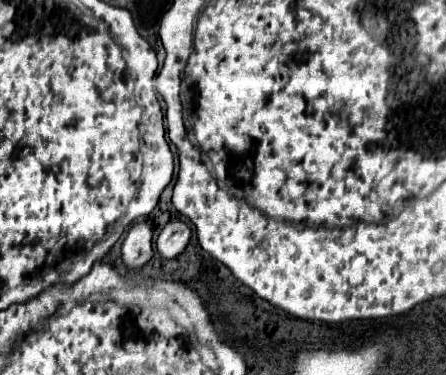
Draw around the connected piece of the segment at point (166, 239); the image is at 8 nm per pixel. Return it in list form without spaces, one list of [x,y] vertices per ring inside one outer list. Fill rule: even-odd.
[[[172,220],[162,228],[162,232],[156,240],[156,248],[164,258],[176,258],[188,246],[190,236],[192,236],[192,230],[186,222]]]

